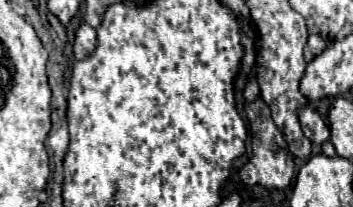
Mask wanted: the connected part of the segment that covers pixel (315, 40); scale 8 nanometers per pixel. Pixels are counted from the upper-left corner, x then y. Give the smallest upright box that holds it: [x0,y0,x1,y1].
[304,35,326,61]

